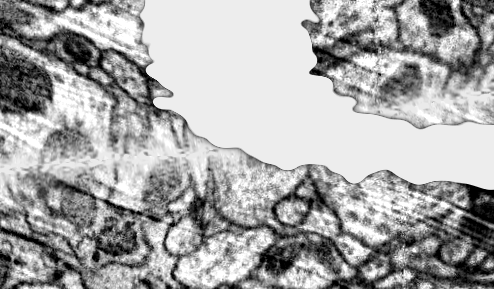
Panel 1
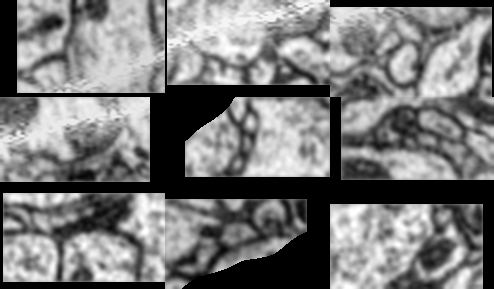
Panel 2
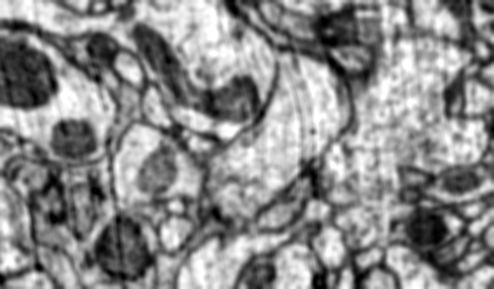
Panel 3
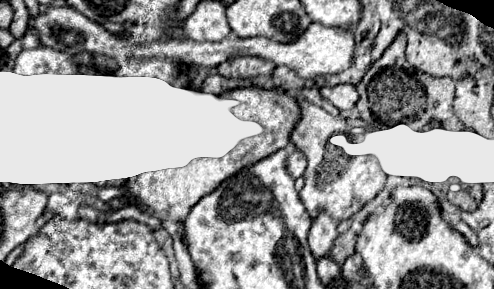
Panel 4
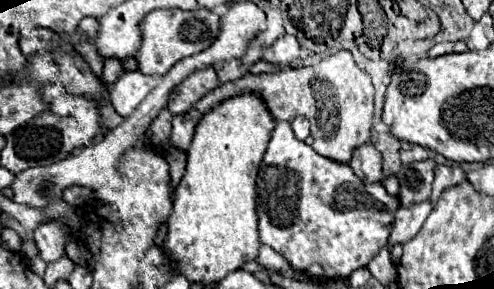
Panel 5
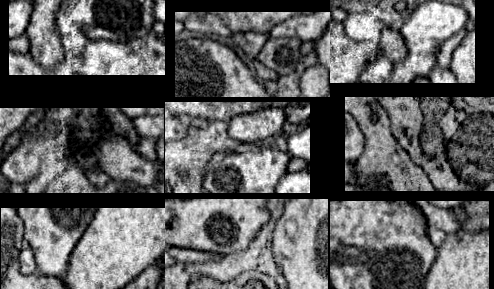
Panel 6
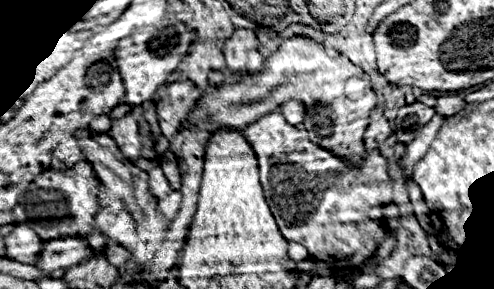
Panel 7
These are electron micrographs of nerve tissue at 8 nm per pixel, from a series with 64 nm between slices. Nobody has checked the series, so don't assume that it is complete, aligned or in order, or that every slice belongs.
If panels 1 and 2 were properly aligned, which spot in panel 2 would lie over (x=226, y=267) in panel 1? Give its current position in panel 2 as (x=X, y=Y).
(x=455, y=79)

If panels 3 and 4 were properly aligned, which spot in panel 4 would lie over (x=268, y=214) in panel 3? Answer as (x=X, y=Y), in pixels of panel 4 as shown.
(x=254, y=71)

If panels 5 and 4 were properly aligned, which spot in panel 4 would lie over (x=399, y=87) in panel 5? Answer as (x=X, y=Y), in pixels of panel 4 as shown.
(x=399, y=218)

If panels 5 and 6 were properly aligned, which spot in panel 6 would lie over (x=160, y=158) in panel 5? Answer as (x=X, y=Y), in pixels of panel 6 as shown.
(x=3, y=178)

